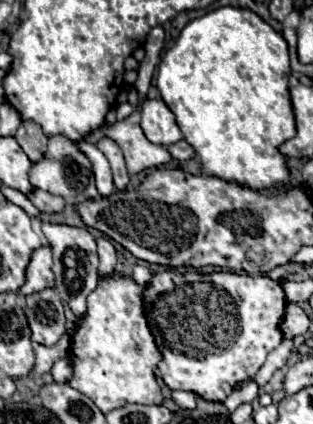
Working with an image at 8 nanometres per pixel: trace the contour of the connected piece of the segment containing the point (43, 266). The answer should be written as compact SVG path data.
M42 246L32 254L30 266L26 270L26 284L20 288L20 294L30 296L46 288L54 288L54 272L52 272L52 252L48 246Z

